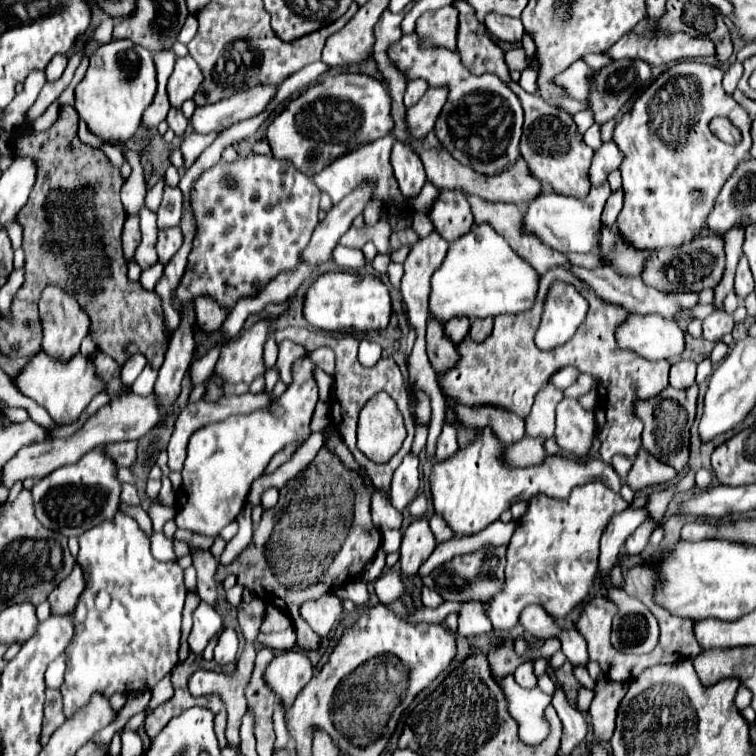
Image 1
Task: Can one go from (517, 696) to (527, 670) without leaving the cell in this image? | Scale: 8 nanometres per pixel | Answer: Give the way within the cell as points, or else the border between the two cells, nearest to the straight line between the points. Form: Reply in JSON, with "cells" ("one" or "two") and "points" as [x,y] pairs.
{"cells":"two","points":[[513,674],[515,681],[521,687],[524,687],[525,689],[534,689],[537,686]]}

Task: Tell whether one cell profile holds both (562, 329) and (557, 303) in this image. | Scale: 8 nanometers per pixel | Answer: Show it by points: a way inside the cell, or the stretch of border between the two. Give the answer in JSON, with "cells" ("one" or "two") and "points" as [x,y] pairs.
{"cells":"one","points":[[558,316]]}

